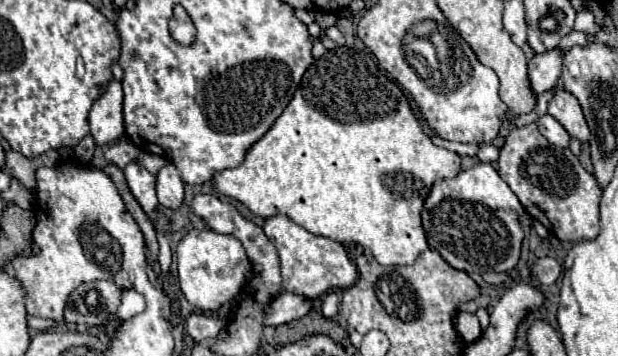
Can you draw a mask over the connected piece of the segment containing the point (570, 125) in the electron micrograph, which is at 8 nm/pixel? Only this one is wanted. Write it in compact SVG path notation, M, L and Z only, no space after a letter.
M553 89L553 99L549 101L549 115L553 115L571 137L579 141L589 139L589 127L585 123L581 105L577 97L571 95L569 91Z

